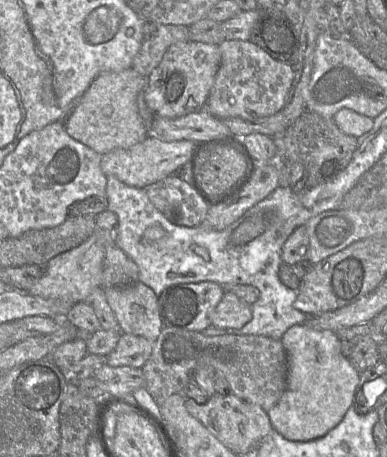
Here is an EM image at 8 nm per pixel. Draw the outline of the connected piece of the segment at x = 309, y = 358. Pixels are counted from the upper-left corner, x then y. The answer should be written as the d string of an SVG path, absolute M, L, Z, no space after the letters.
M307 325L290 327L281 337L287 356L287 387L279 402L267 413L271 426L285 439L290 441L311 441L318 439L344 418L347 410L355 404L355 392L360 373L353 367L340 349L340 339L330 330L316 330Z

